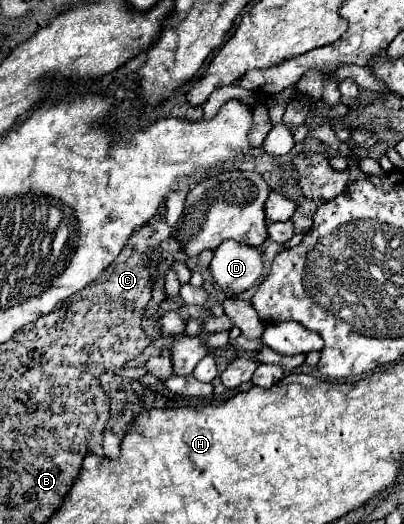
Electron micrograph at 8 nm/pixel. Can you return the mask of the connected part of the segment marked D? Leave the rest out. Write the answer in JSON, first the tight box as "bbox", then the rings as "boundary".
{"bbox":[210,241,264,295],"boundary":[[[224,241],[210,263],[214,283],[226,295],[238,295],[250,289],[264,273],[264,259],[256,247]]]}

